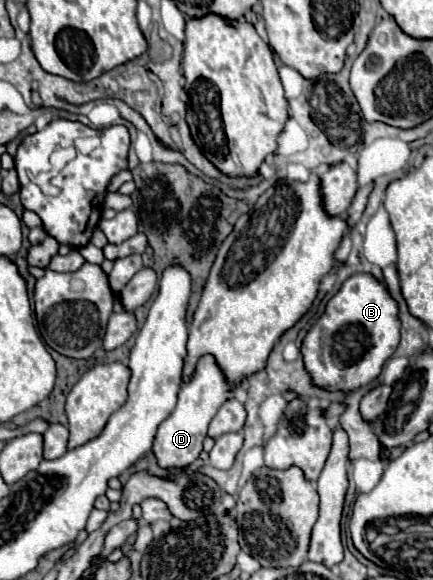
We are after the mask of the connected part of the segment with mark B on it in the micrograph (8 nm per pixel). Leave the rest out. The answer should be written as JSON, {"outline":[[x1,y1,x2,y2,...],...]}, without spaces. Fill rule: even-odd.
{"outline":[[370,274,350,276,326,304,324,314,302,342,306,370,314,384,328,390,350,392,374,380,400,340,398,306,386,286]]}

